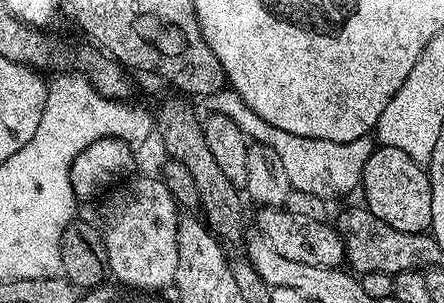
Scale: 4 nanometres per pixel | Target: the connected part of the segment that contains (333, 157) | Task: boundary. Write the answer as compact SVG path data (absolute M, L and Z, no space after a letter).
M226 88L221 92L204 97L203 104L208 113L229 118L235 122L239 130L254 143L269 145L279 156L283 168L290 178L296 192L311 193L326 200L343 196L360 187L363 166L377 147L372 135L357 138L349 143L328 142L326 139L303 138L302 135L290 134L287 130L280 130L272 126L251 110L236 91Z

